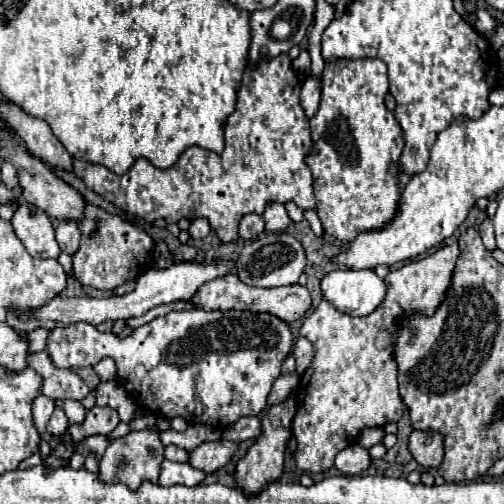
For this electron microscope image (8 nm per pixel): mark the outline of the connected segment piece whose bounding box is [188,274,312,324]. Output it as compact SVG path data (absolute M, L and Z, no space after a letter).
M226 274L220 278L214 278L206 284L202 284L196 294L188 300L200 310L250 310L250 312L268 312L284 322L294 322L304 312L310 308L312 298L306 290L306 286L300 284L290 284L290 286L280 286L280 288L256 288L244 284L236 274Z

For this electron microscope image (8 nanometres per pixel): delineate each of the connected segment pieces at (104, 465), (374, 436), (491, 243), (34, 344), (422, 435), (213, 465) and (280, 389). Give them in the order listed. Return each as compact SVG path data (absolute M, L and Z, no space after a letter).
M144 430L144 432L130 432L124 438L116 438L104 452L102 460L100 460L100 470L98 470L98 478L106 484L116 484L122 482L126 484L130 490L138 490L142 482L158 482L158 474L160 474L160 462L164 460L164 446L158 438L158 432L152 430Z
M364 428L360 432L360 436L358 436L356 442L360 446L364 446L364 448L372 448L374 444L378 444L382 440L382 436L384 436L384 430L382 428Z
M486 218L482 224L480 224L480 236L484 240L484 246L488 250L494 250L496 248L496 240L494 240L494 228L492 228L492 222Z
M36 328L32 334L30 334L30 352L42 352L46 350L46 344L48 344L48 330L44 328Z
M414 430L408 448L414 460L424 468L438 468L444 458L444 438L440 432Z
M228 440L204 442L190 452L190 466L202 472L214 472L226 466L232 460L232 456L236 454L236 450L238 450L236 442L228 442Z
M296 374L280 376L280 378L274 382L274 386L272 386L270 394L268 394L268 404L266 404L266 408L264 408L262 414L266 414L266 410L268 410L270 406L274 406L274 404L286 400L288 394L292 392L292 388L296 388L296 384L298 384L298 376L296 376Z

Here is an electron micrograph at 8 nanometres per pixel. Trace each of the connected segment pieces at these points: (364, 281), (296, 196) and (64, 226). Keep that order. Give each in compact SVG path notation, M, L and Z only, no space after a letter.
M332 270L320 282L322 296L340 312L368 316L386 296L384 280L374 270Z
M282 54L274 60L264 60L256 70L246 68L242 78L242 88L238 92L238 104L236 110L228 116L224 124L224 136L226 146L220 154L212 150L204 150L200 146L190 146L178 162L168 168L160 170L152 166L146 158L140 158L124 176L114 174L112 170L104 166L96 166L84 160L74 160L74 174L84 180L84 184L100 194L104 200L112 202L116 208L124 210L130 216L144 218L146 222L154 222L158 218L164 218L166 222L178 222L180 218L208 218L210 226L216 230L218 238L222 242L236 242L238 238L238 222L244 214L264 210L266 200L278 200L278 202L296 202L302 210L316 208L316 198L312 190L312 172L304 164L304 156L312 150L310 140L310 124L308 116L300 108L300 80L296 78L292 70L292 60L288 54Z
M68 220L68 222L62 222L58 228L56 228L56 240L62 248L62 252L66 254L76 254L78 246L80 246L80 232L78 232L78 224Z

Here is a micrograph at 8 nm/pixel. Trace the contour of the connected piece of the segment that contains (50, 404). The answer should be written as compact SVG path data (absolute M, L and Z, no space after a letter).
M44 394L34 398L34 402L32 402L32 416L34 416L34 426L40 432L40 436L46 434L46 424L50 420L52 412L54 412L54 400L52 398L48 398Z

